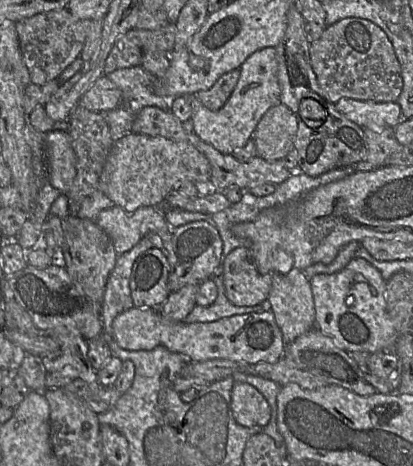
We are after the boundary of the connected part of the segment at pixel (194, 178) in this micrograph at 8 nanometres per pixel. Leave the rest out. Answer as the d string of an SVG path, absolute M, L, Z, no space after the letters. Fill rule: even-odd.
M130 132L114 142L101 173L100 190L115 205L133 212L141 207L162 206L168 193L185 181L201 184L209 191L210 179L208 159L191 144Z

